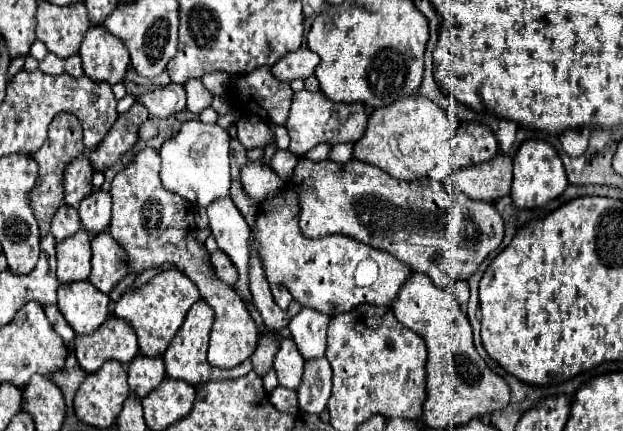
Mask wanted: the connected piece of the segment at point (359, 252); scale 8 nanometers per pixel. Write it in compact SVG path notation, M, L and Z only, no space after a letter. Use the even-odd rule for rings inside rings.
M282 189L278 193L278 197L274 199L268 199L260 205L260 211L258 211L258 217L256 217L256 243L260 247L260 257L262 257L262 263L264 263L264 269L266 269L266 277L268 281L274 285L274 283L282 283L288 287L288 291L292 293L292 297L304 305L304 307L312 307L316 311L322 311L330 317L334 315L340 315L344 311L350 311L352 307L358 307L362 303L372 303L372 305L390 305L400 289L400 285L412 275L412 271L396 261L392 255L384 253L384 251L378 251L370 245L364 245L348 235L328 235L328 237L322 237L322 239L306 239L302 233L300 233L300 227L298 227L298 201L296 201L296 195L292 195L292 191L288 189ZM364 259L372 259L376 261L378 265L378 277L372 285L368 287L358 287L354 283L354 273L356 273L356 267L364 261Z

